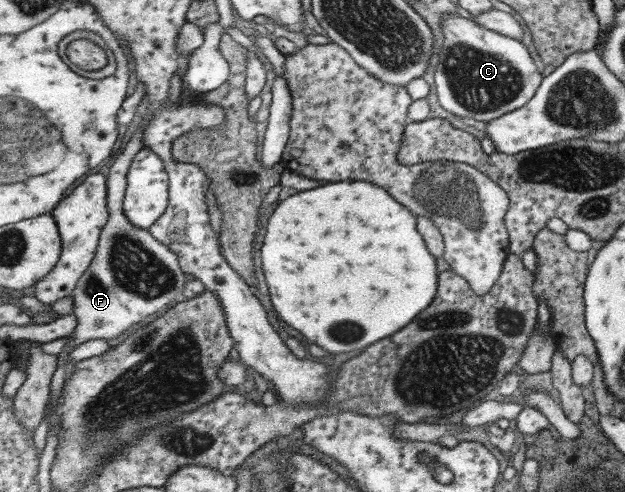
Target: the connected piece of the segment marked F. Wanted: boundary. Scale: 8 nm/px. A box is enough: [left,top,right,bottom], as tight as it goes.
[32,127,190,454]

